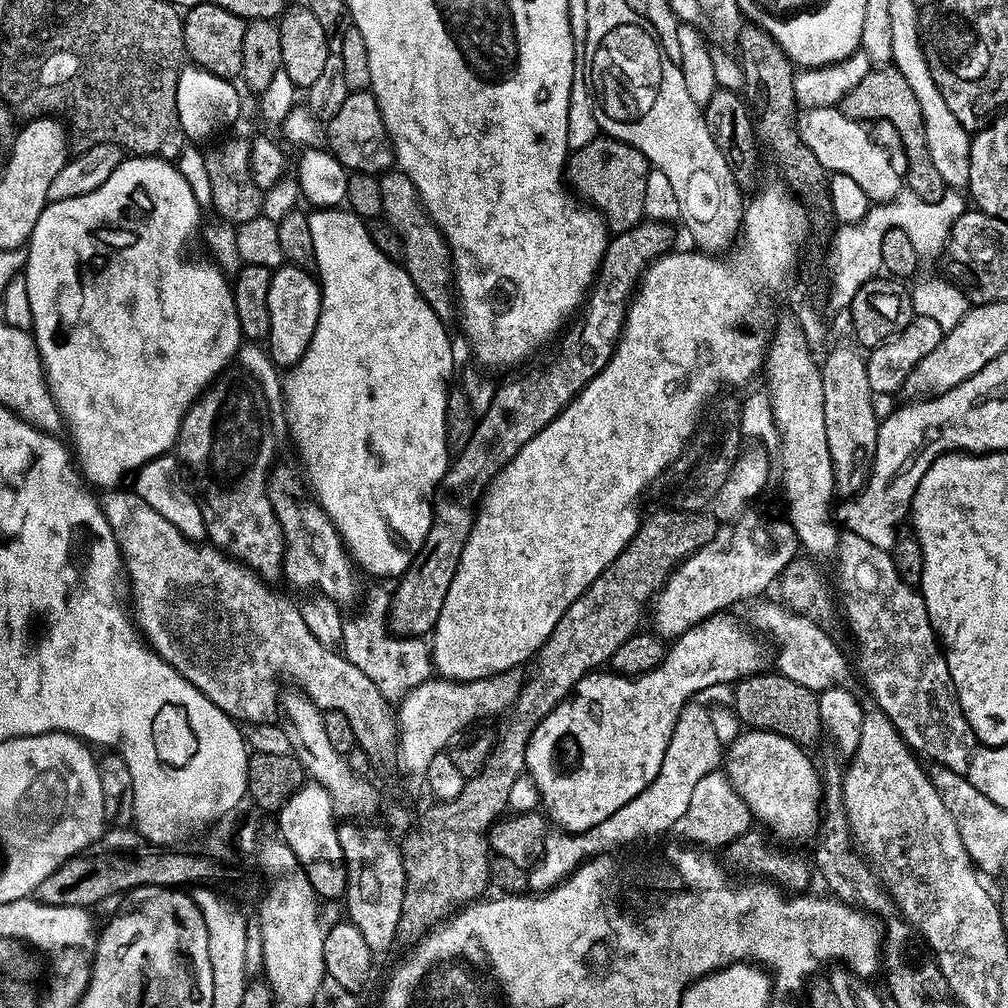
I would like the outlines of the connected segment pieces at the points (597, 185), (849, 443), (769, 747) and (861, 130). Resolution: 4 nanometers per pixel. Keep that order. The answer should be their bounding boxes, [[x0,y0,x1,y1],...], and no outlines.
[[566,135,653,234],[822,344,882,498],[726,732,824,842],[798,108,906,204]]

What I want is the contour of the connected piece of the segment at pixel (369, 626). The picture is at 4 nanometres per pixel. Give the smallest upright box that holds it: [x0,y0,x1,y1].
[342,586,434,700]

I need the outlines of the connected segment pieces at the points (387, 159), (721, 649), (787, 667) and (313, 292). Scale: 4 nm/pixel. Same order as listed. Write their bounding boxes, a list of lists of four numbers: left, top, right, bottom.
[[326,91,396,177],[527,614,764,833],[752,601,852,694],[267,266,324,370]]

